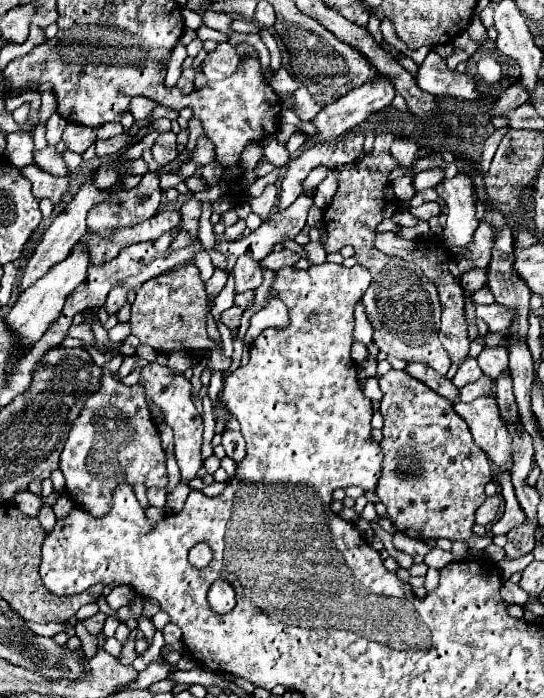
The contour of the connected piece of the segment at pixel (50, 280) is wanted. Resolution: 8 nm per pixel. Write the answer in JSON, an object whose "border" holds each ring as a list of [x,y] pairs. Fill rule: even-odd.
{"border":[[[78,241],[76,247],[74,247],[74,251],[68,255],[68,259],[56,263],[56,267],[52,267],[52,271],[48,271],[48,275],[44,275],[32,287],[28,287],[26,291],[20,293],[16,305],[10,309],[10,313],[6,317],[6,323],[16,333],[18,341],[20,341],[20,345],[24,349],[28,349],[30,345],[34,345],[44,335],[44,331],[56,321],[56,317],[60,315],[64,299],[68,297],[68,293],[74,291],[76,285],[80,285],[84,281],[88,265],[90,265],[88,247],[84,247],[84,243]]]}

